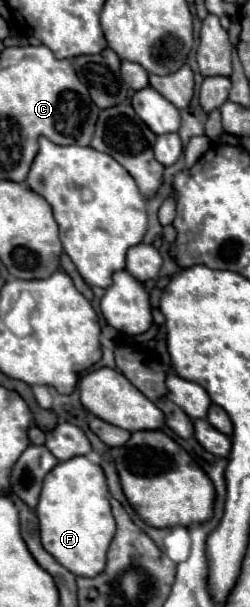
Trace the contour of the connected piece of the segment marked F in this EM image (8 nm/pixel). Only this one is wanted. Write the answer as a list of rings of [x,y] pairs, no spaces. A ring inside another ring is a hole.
[[[72,457],[58,463],[48,477],[36,507],[40,539],[44,549],[76,577],[96,577],[106,567],[106,551],[114,537],[116,523],[110,511],[106,477],[100,465],[86,457]]]

